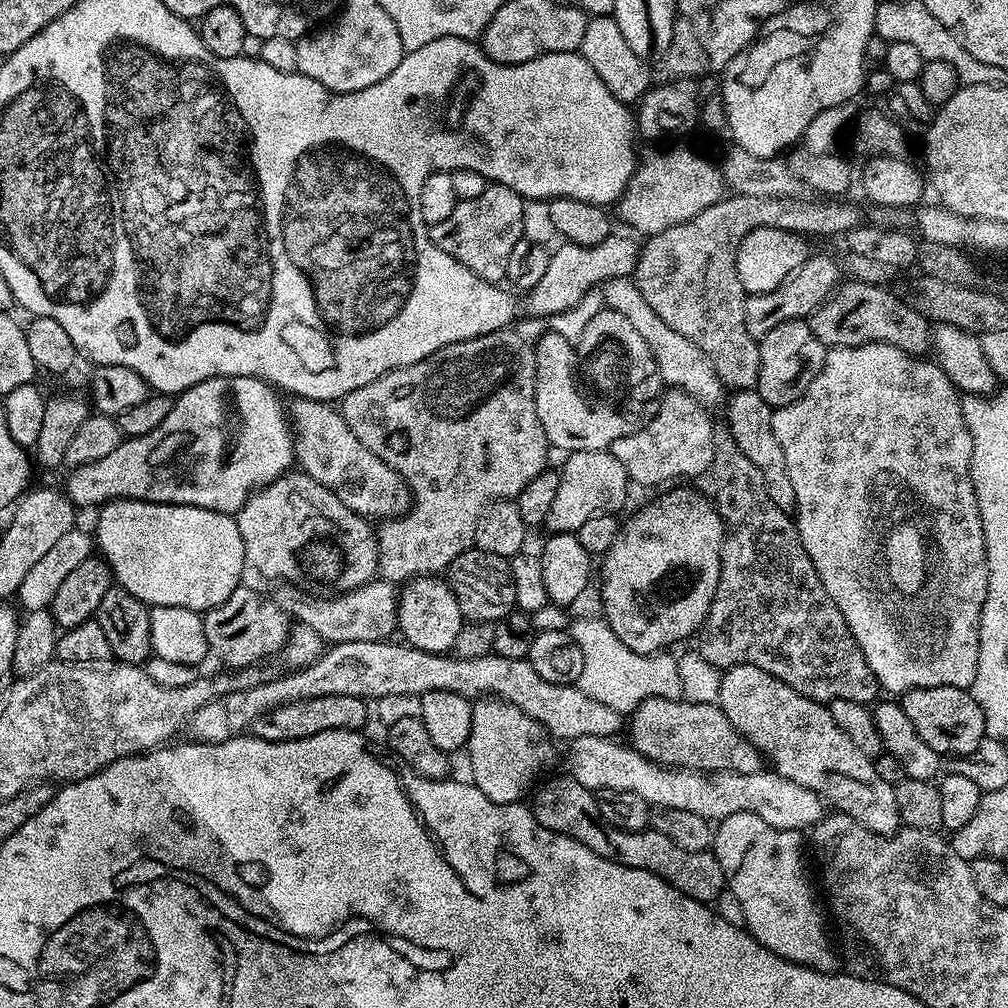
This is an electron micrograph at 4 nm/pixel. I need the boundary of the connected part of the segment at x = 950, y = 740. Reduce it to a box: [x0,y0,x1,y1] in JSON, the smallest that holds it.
[899,686,985,757]

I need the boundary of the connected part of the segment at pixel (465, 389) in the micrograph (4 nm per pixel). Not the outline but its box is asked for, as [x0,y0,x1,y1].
[338,330,550,586]

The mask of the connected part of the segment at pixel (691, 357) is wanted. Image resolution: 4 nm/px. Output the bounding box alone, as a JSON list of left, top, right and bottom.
[602,276,726,406]

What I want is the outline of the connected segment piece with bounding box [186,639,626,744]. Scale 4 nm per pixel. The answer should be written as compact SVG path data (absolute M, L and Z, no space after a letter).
M387 639L371 640L370 642L342 642L332 644L324 650L312 664L288 670L285 676L278 676L274 680L265 678L258 686L254 686L245 692L231 692L214 702L206 702L206 706L199 708L186 723L186 731L192 736L193 741L201 744L213 744L214 742L226 742L230 738L241 735L254 721L262 718L270 710L274 710L283 704L298 702L306 698L322 698L326 694L346 694L358 696L368 702L377 702L386 695L408 695L417 698L428 691L452 691L456 695L467 698L495 698L510 706L517 707L523 714L539 722L542 727L557 741L571 742L583 736L607 736L615 737L616 731L623 729L626 724L625 717L618 710L590 698L590 694L582 694L578 686L571 684L555 684L546 682L534 670L534 666L528 664L527 659L515 660L514 658L502 658L495 654L482 657L474 657L472 660L457 659L450 654L427 652L410 648L403 642L388 644Z

